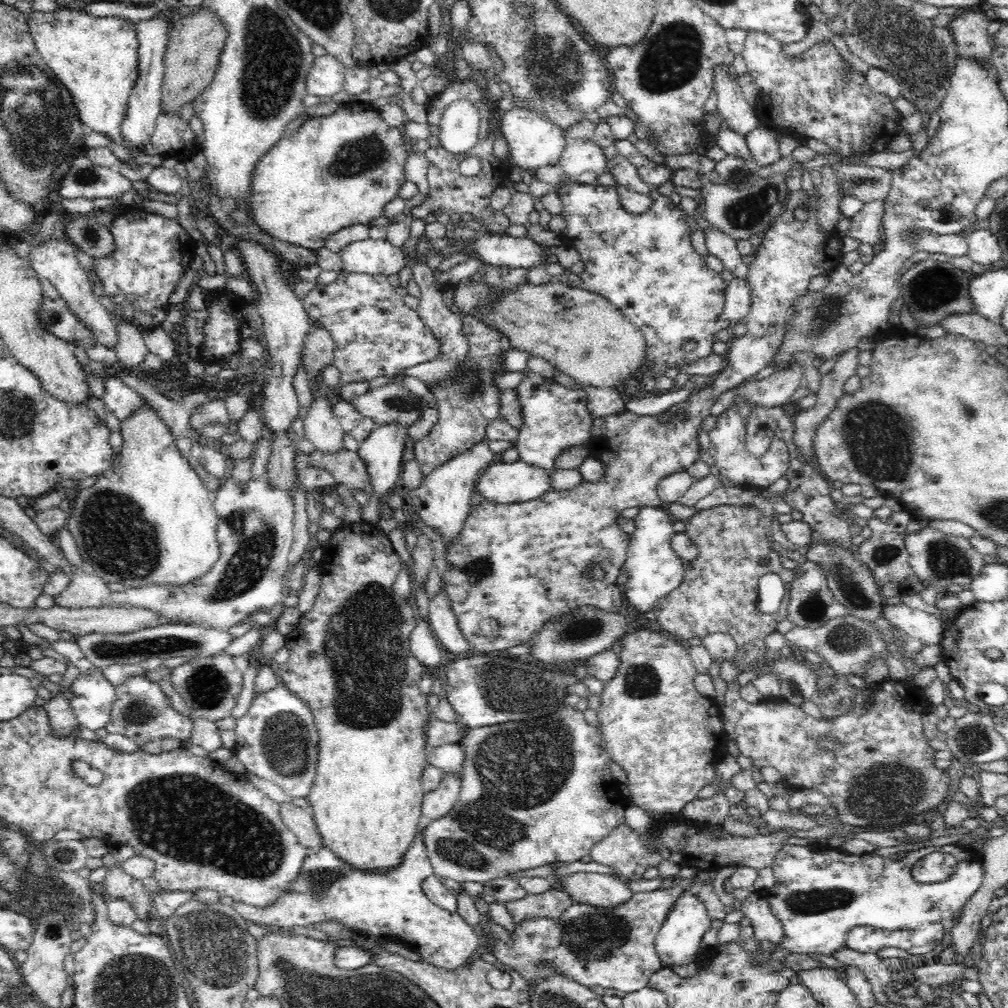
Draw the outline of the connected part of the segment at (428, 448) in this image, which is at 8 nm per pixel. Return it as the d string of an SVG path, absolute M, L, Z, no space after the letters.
M449 284L444 289L443 302L448 309L460 316L464 336L468 339L468 357L465 359L465 368L457 371L457 376L450 381L443 381L438 385L430 385L428 389L437 400L438 422L432 430L415 442L416 463L424 478L436 467L448 460L452 460L464 450L470 450L472 446L486 439L486 426L494 418L499 416L500 391L496 388L495 378L497 374L504 372L502 363L503 354L511 346L509 338L506 338L499 330L484 324L478 315L466 315L454 305L454 286Z

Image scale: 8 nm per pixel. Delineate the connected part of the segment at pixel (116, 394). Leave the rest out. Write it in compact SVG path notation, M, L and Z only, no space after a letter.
M108 376L103 378L103 381L104 393L101 399L118 420L123 421L134 411L148 405L146 400L143 400L133 388L126 386L120 378Z

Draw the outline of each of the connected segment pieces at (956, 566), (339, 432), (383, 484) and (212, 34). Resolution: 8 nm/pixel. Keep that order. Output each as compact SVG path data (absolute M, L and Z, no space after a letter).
M932 527L905 534L904 542L913 573L925 584L919 594L926 604L936 605L950 584L971 584L971 580L980 574L985 565L984 555L974 548L969 538L945 534Z
M322 389L313 400L307 416L303 419L304 436L316 449L324 453L335 453L344 449L344 429L334 416L326 391Z
M394 422L377 426L359 444L357 453L367 466L372 498L387 496L400 478L406 438L407 428Z
M200 7L198 12L186 16L175 16L168 34L168 46L164 54L164 76L162 76L161 111L180 113L181 108L208 88L216 74L220 54L228 38L226 26L214 11Z

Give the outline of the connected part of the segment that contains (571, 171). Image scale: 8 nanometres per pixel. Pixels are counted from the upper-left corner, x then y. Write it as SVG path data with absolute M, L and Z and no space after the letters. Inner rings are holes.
M567 137L558 165L567 180L596 184L596 179L607 172L607 162L602 147L592 139Z

